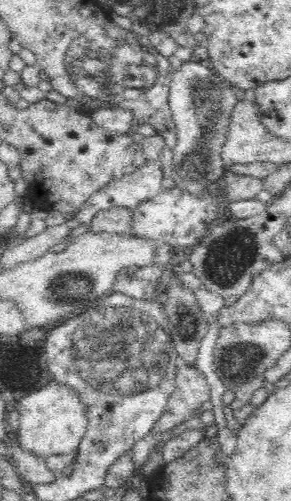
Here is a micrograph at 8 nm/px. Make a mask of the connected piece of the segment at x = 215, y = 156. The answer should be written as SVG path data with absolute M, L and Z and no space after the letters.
M187 61L177 68L169 83L168 105L169 119L176 131L176 143L172 147L172 162L163 170L165 177L174 181L174 188L185 191L194 199L202 201L206 195L216 194L220 191L219 183L222 183L225 172L222 149L230 132L230 121L233 109L237 103L234 96L234 85L225 80L207 62Z

